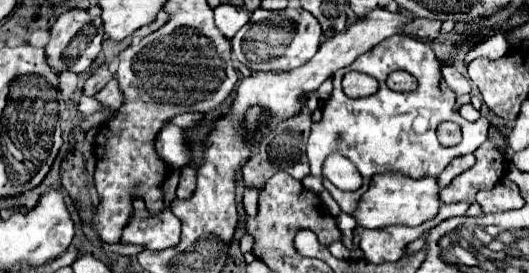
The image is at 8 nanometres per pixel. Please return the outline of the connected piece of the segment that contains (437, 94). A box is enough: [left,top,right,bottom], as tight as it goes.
[307,34,487,214]

